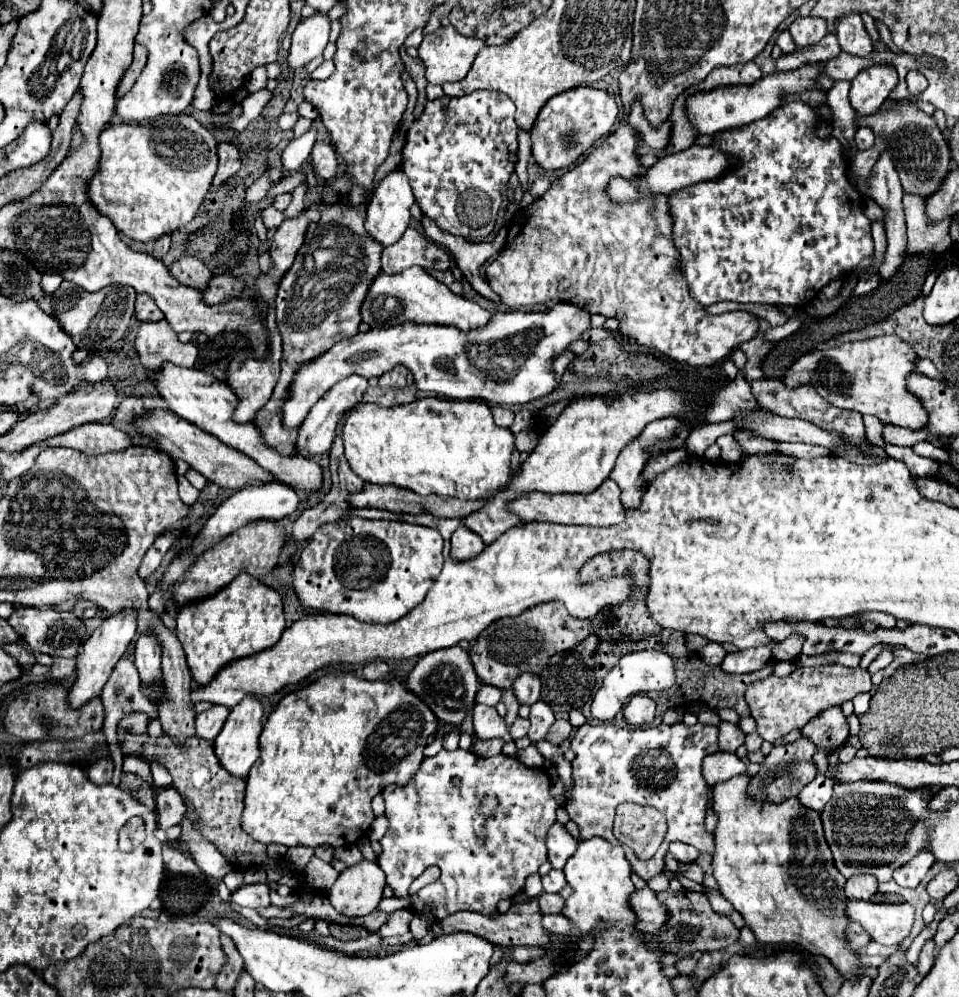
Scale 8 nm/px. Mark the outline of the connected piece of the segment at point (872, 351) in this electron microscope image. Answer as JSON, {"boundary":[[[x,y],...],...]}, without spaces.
{"boundary":[[[881,335],[867,341],[843,343],[827,351],[813,351],[799,357],[785,373],[787,387],[811,385],[833,407],[857,411],[861,415],[875,415],[881,423],[919,431],[927,423],[927,411],[907,389],[907,377],[917,373],[917,353],[897,335]]]}

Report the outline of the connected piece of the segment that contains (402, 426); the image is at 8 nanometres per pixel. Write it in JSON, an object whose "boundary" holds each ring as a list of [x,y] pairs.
{"boundary":[[[429,397],[391,409],[383,409],[379,405],[363,405],[349,411],[343,425],[343,443],[351,469],[367,483],[395,485],[421,497],[439,495],[457,499],[489,499],[495,491],[509,483],[509,459],[515,449],[515,435],[509,429],[497,427],[493,423],[487,403]]]}

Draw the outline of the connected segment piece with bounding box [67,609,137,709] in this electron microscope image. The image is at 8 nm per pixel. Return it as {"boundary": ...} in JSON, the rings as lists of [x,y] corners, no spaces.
{"boundary":[[[127,609],[119,615],[111,615],[99,629],[95,629],[95,633],[83,643],[83,649],[81,649],[81,655],[77,655],[77,663],[75,663],[75,669],[77,669],[77,677],[73,681],[73,685],[69,687],[69,695],[67,695],[67,703],[73,707],[73,709],[81,709],[85,703],[89,703],[91,699],[95,697],[101,697],[101,691],[107,683],[107,679],[111,677],[117,661],[121,659],[121,655],[127,651],[133,635],[137,633],[137,627],[135,627],[135,619],[137,613]]]}

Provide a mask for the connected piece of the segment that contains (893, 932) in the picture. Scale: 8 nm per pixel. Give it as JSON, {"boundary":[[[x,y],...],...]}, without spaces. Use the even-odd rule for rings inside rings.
{"boundary":[[[849,901],[847,913],[851,921],[863,925],[865,931],[873,937],[873,941],[881,945],[901,945],[911,933],[915,907],[909,903],[869,903],[869,901]]]}

